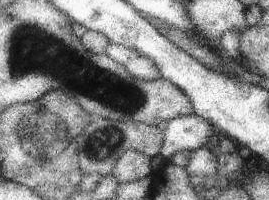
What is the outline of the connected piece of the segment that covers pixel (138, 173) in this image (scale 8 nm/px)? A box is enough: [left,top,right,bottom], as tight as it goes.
[113,150,155,183]

